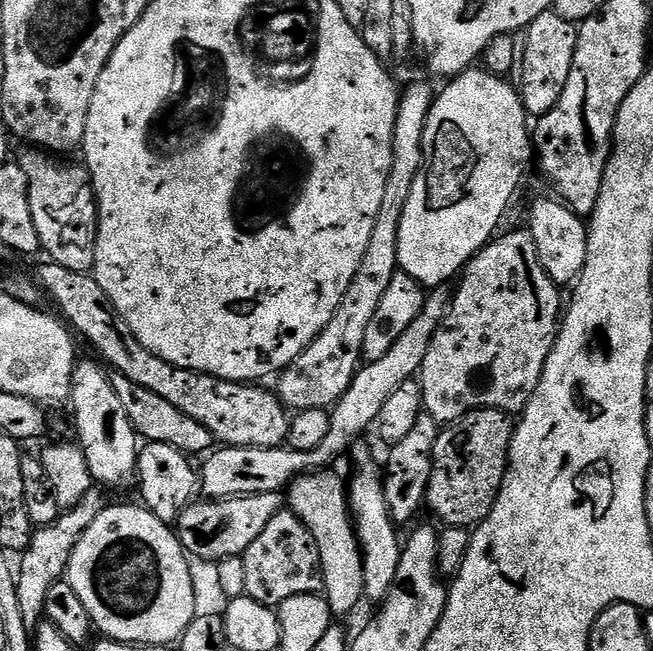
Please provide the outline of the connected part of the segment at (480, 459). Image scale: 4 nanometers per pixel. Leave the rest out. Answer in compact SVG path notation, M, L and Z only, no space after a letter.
M477 408L476 411L468 412L441 431L434 446L432 477L428 483L426 497L427 511L432 511L441 520L441 525L471 529L487 518L498 498L508 469L508 451L512 445L513 431L513 417L501 408Z

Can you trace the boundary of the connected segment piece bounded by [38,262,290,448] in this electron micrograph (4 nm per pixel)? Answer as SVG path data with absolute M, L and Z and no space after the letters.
M53 262L45 263L40 268L38 283L47 299L56 303L55 311L62 317L63 323L79 339L81 336L113 373L130 378L130 382L150 390L158 398L166 398L170 406L206 426L213 441L221 445L230 448L278 448L287 441L290 416L275 391L267 392L260 388L264 386L252 382L223 380L205 372L186 370L158 358L158 354L150 354L150 350L134 338L130 326L126 326L113 308L108 292L102 290L95 275L68 270Z

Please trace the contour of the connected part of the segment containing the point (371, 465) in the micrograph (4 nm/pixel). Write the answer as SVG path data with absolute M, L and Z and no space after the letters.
M362 442L353 443L350 456L356 463L356 473L346 484L348 506L352 510L352 523L356 526L356 537L360 543L362 554L362 570L364 571L364 600L382 602L392 588L394 574L398 571L402 536L399 536L397 525L392 518L384 493L384 474L381 465L376 465L372 452Z

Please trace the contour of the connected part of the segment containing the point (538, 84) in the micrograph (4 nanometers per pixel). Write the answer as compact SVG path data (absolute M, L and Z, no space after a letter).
M553 10L543 12L528 25L528 37L522 40L522 55L518 60L518 91L520 101L524 103L524 110L529 117L542 117L550 110L554 110L554 106L558 106L558 98L562 98L562 90L566 90L566 78L570 78L576 53L577 31L575 23L560 17Z

